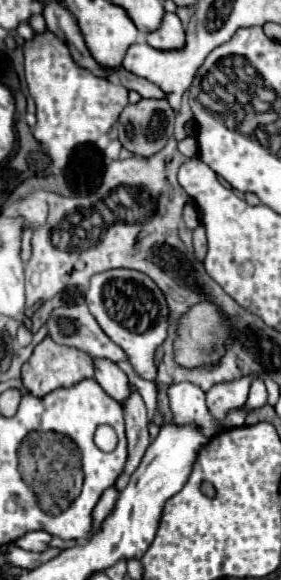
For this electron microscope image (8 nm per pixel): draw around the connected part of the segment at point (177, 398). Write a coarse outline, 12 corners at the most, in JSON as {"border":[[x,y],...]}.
{"border":[[188,382],[168,390],[176,424],[196,424],[208,436],[210,418],[204,392]]}

